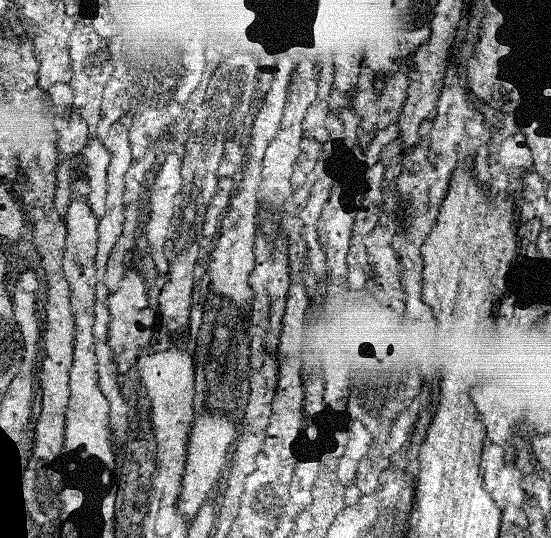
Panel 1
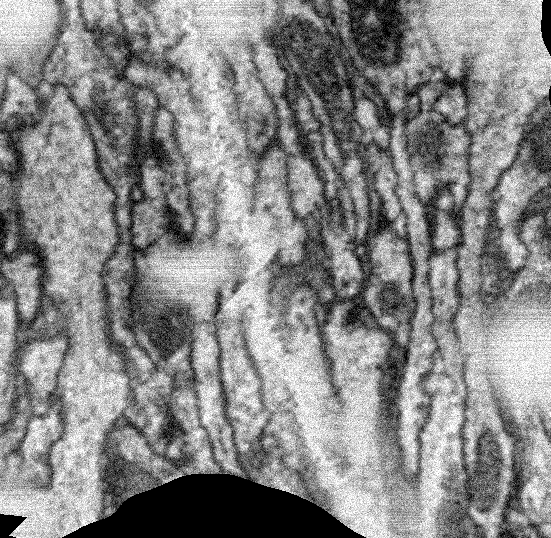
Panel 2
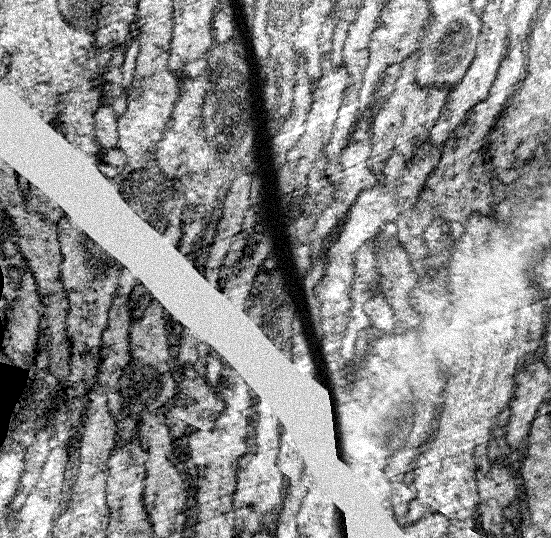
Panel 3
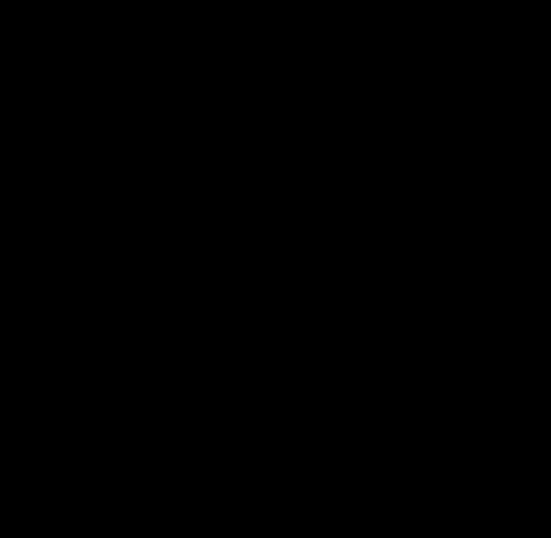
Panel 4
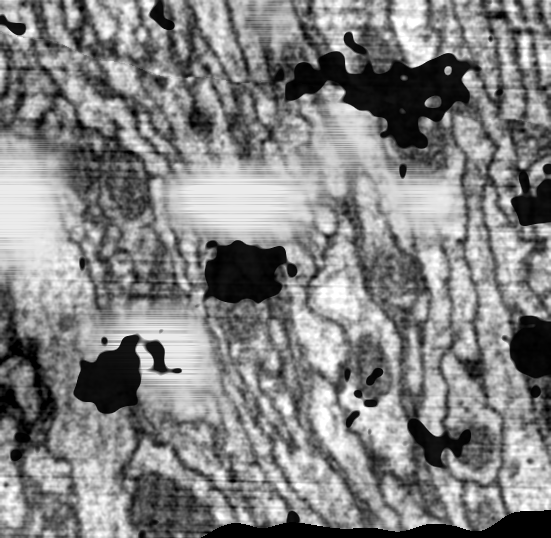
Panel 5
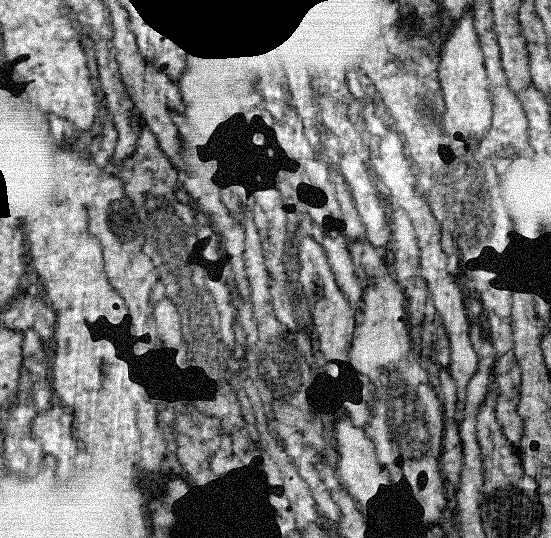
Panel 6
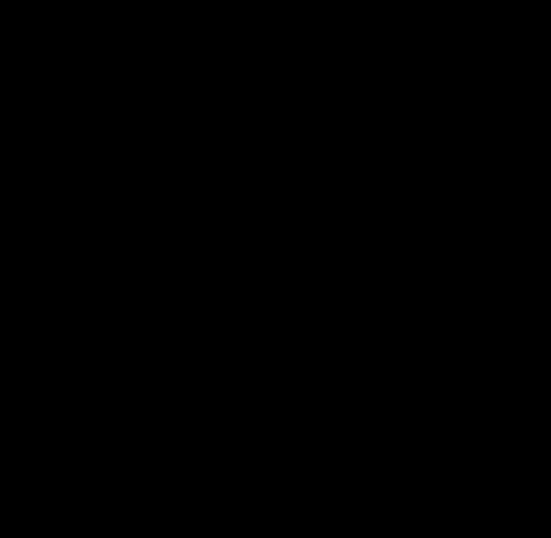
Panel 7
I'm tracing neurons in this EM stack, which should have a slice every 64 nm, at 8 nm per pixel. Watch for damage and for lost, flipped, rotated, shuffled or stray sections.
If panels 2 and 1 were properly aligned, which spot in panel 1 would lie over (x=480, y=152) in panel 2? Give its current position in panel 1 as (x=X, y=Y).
(x=38, y=180)

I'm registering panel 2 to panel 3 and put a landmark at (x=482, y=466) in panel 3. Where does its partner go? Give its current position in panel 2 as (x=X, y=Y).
(x=55, y=352)

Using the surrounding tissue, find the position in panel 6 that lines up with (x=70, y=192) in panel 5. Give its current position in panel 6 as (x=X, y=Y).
(x=116, y=241)

